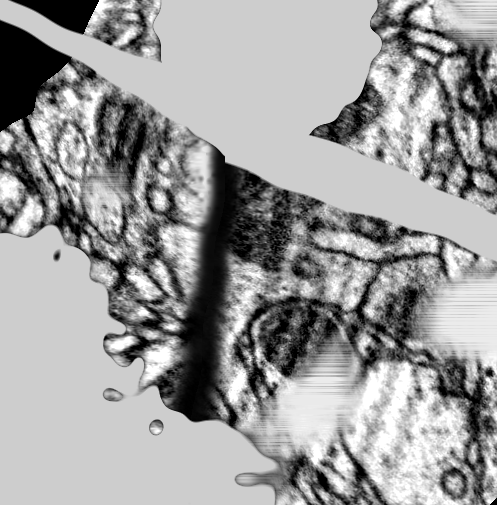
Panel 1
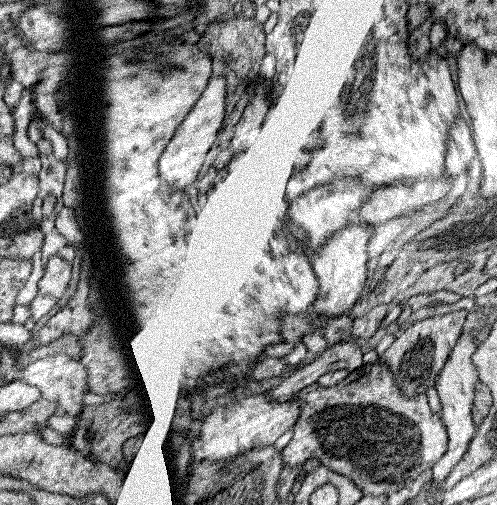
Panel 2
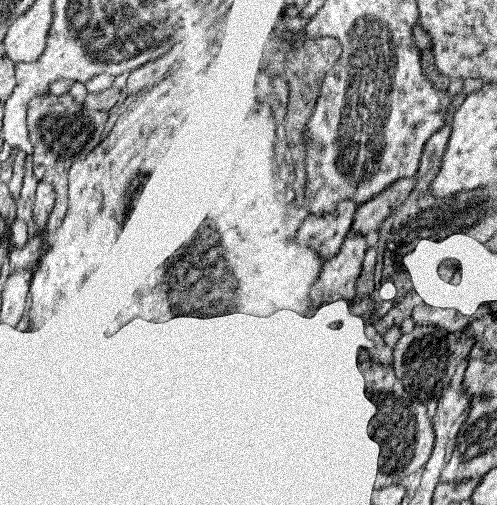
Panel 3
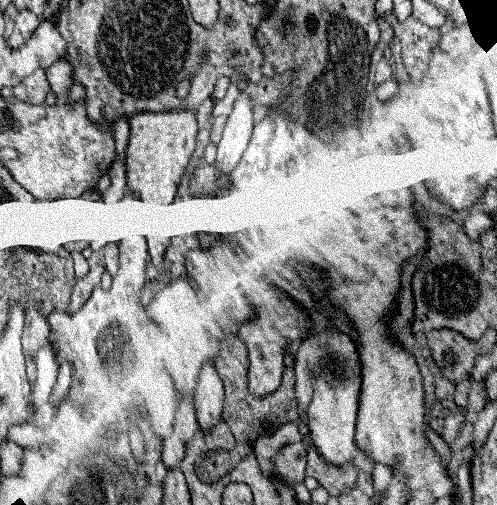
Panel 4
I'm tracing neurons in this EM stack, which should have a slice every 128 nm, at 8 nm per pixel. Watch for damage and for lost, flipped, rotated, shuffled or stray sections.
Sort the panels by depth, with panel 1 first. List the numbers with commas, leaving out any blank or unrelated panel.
1, 4, 2, 3

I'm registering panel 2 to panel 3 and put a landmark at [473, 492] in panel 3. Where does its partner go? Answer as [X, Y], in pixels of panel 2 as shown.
[486, 490]

